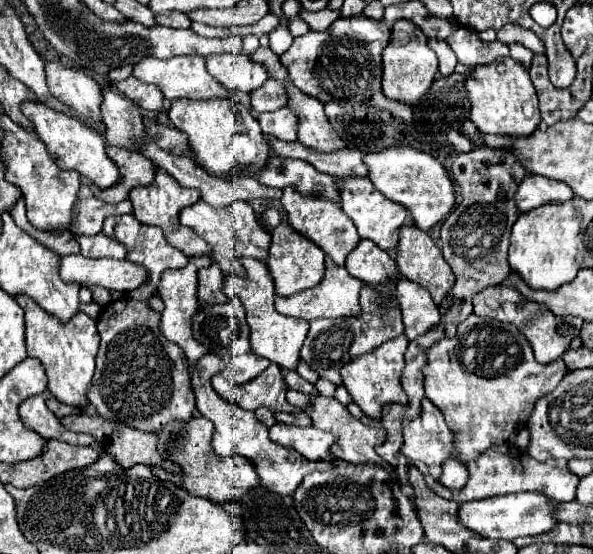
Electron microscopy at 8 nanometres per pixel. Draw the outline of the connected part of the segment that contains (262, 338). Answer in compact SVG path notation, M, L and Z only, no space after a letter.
M242 258L240 262L242 262L246 274L244 276L228 274L224 288L230 298L240 298L246 308L252 348L254 348L254 352L258 352L258 356L262 356L278 366L294 370L300 362L300 348L302 348L302 342L308 334L308 322L298 320L298 318L290 318L290 316L282 316L280 312L276 312L276 308L274 308L274 282L270 280L270 274L268 274L268 268L264 262L254 260L254 258Z

